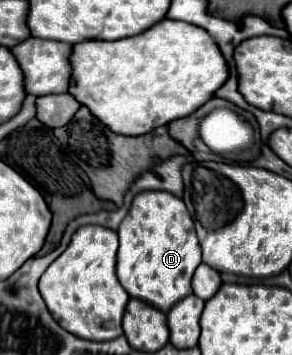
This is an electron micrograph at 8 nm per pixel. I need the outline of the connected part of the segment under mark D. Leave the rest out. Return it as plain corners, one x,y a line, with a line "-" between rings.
167,191
137,193
119,227
121,251
117,251
117,277
129,297
141,299
167,313
177,301
193,293
191,277
201,263
201,247
183,199

